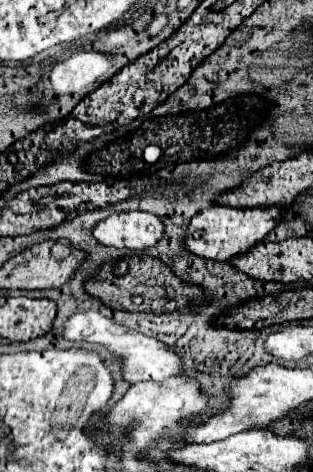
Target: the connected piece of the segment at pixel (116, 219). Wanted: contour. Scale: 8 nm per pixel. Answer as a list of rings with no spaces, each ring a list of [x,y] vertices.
[[[130,211],[100,221],[92,233],[106,247],[142,253],[160,243],[160,237],[164,237],[164,223],[154,213]]]

